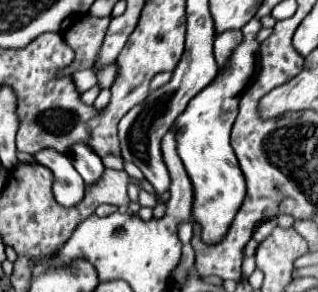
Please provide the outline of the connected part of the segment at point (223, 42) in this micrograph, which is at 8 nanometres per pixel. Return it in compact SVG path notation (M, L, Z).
M226 31L226 33L216 37L216 41L214 41L214 57L216 57L216 63L218 63L220 71L228 65L232 49L238 47L240 43L242 43L242 33L240 31Z

